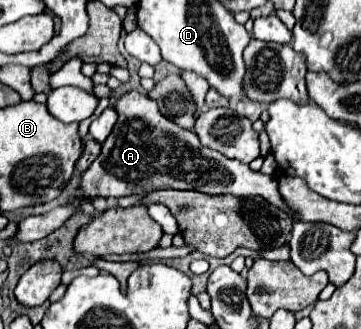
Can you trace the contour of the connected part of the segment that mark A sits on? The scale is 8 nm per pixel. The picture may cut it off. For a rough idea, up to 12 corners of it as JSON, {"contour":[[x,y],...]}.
{"contour":[[138,91],[118,113],[76,201],[18,225],[38,241],[80,201],[198,189],[292,213],[278,179],[204,147]]}

